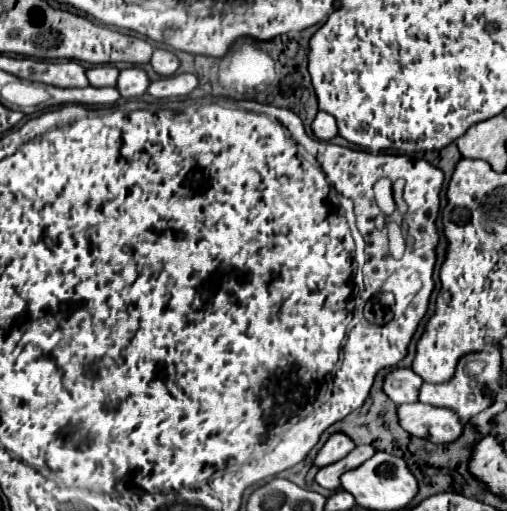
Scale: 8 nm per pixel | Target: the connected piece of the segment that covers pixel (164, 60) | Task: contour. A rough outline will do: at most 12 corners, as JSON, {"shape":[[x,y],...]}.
{"shape":[[156,49],[150,65],[162,77],[178,71],[178,57]]}

